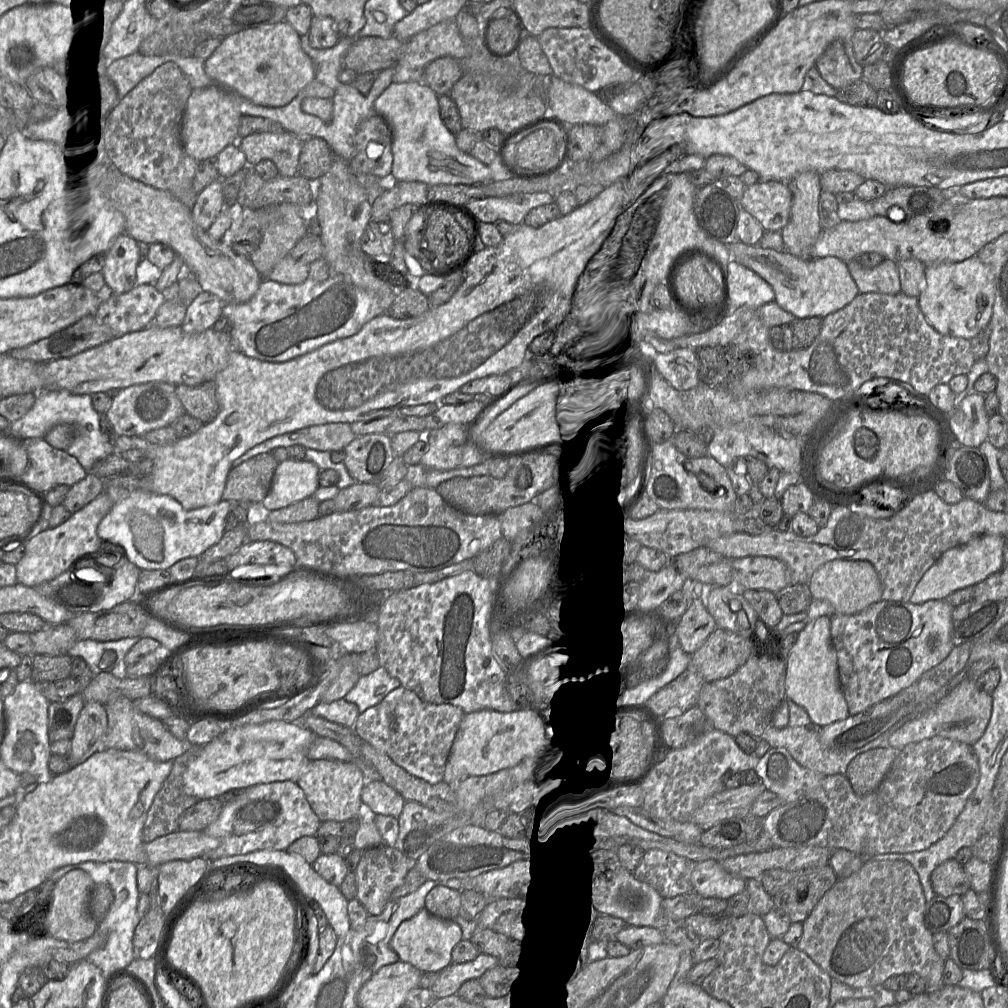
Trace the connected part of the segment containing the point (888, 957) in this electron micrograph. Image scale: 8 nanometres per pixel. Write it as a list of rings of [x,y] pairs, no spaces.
[[[899,860],[865,861],[862,867],[846,878],[839,878],[821,898],[803,922],[803,935],[797,949],[806,953],[832,979],[851,987],[882,985],[891,976],[915,973],[927,984],[927,993],[944,986],[945,961],[933,946],[932,933],[924,923],[926,900],[914,867]]]

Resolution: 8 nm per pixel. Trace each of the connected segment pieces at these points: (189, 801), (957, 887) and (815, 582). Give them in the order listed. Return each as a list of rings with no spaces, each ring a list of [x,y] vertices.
[[[188,745],[187,751],[173,761],[173,768],[157,792],[143,827],[143,842],[178,831],[180,816],[199,799],[188,795],[183,786],[183,774],[188,764],[203,746]]]
[[[949,859],[938,865],[930,876],[931,886],[937,896],[962,896],[971,889],[963,866],[955,859]]]
[[[833,560],[823,564],[813,574],[808,583],[813,599],[826,600],[834,608],[835,613],[842,615],[854,615],[867,607],[882,600],[883,585],[873,565],[864,560]]]

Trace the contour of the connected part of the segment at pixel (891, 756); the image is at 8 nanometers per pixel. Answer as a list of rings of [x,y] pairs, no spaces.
[[[878,748],[862,753],[852,760],[845,776],[858,795],[867,795],[877,789],[901,750]]]

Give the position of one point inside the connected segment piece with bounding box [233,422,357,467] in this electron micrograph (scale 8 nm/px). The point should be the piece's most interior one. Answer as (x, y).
(332, 436)

